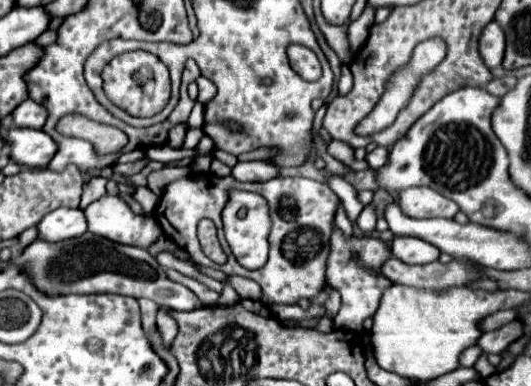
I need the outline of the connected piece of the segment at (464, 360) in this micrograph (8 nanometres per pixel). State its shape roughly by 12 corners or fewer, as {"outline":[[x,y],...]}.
{"outline":[[478,345],[465,349],[461,367],[473,367],[483,349]]}

